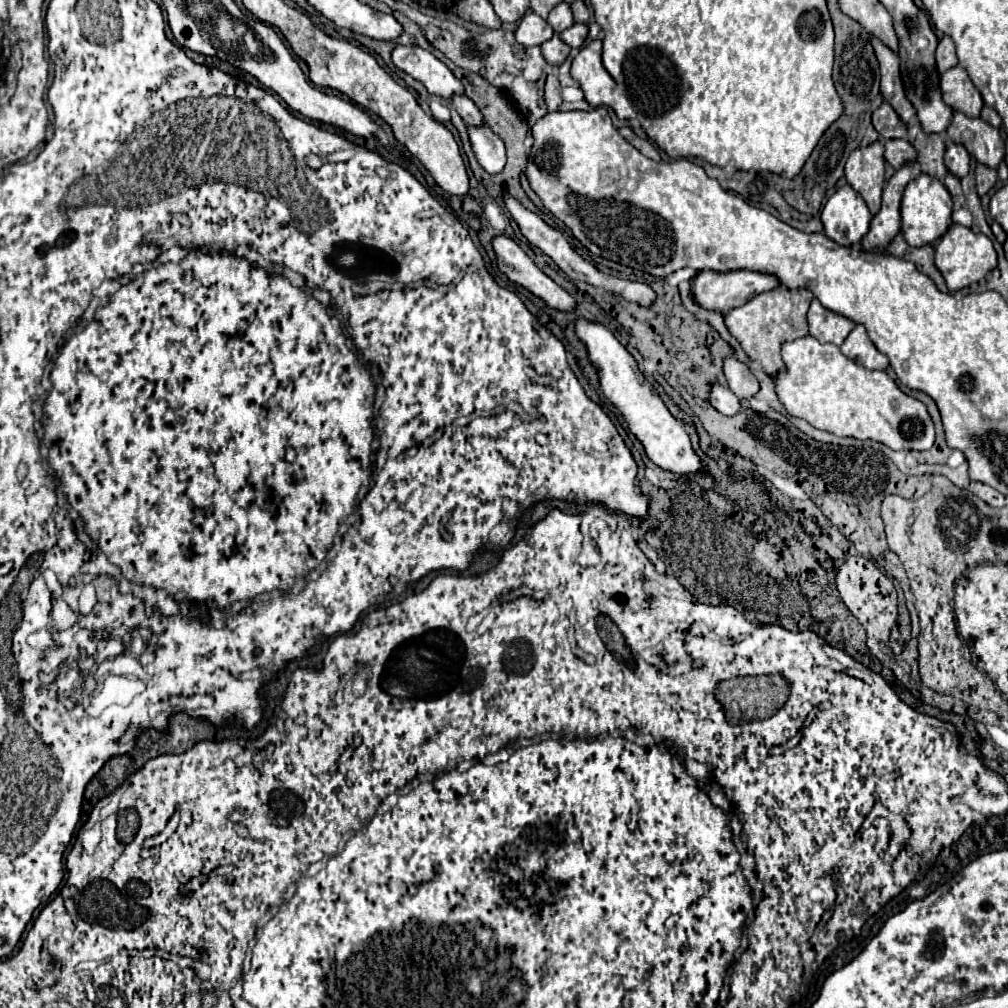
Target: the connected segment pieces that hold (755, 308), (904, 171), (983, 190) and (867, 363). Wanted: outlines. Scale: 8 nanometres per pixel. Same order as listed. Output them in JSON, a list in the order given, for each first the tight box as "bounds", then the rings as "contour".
[{"bounds":[724,287,814,375],"contour":[[[776,287],[772,291],[758,293],[746,305],[724,313],[724,323],[726,323],[726,329],[738,339],[746,355],[752,361],[760,361],[768,375],[776,375],[776,371],[784,369],[784,363],[780,357],[780,345],[784,341],[794,341],[798,337],[808,335],[806,313],[812,299],[814,297],[808,289],[790,291],[784,287]]]},{"bounds":[862,161,912,249],"contour":[[[912,161],[904,163],[886,183],[882,193],[882,207],[878,215],[872,217],[870,231],[862,239],[862,245],[866,249],[884,249],[892,235],[900,231],[900,199],[904,193],[904,187],[912,181]]]},{"bounds":[976,165,998,197],"contour":[[[978,165],[976,167],[976,189],[978,189],[978,195],[980,197],[986,195],[994,187],[996,179],[998,179],[998,173],[994,169],[984,167],[984,165]]]},{"bounds":[840,325,888,371],"contour":[[[862,325],[854,327],[854,331],[848,335],[848,339],[844,341],[844,345],[840,349],[848,359],[852,359],[854,363],[858,363],[866,369],[880,369],[880,371],[888,369],[888,357],[882,355],[874,347],[874,343],[870,341],[870,337]]]}]

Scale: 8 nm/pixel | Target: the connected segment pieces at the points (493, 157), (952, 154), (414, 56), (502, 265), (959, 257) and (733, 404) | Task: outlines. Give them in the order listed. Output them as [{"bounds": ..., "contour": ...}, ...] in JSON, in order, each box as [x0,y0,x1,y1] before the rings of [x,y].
[{"bounds":[468,125,506,173],"contour":[[[468,125],[468,137],[478,163],[488,173],[500,173],[506,165],[506,149],[502,139],[488,125],[480,125],[480,127]]]},{"bounds":[944,143,970,179],"contour":[[[952,143],[952,145],[946,149],[944,163],[946,163],[946,169],[948,169],[954,177],[958,177],[958,179],[962,179],[962,177],[968,175],[968,169],[970,169],[970,157],[968,157],[968,153],[966,153],[964,147]]]},{"bounds":[392,45,464,99],"contour":[[[396,45],[392,49],[392,63],[416,81],[424,83],[428,93],[446,99],[454,93],[464,93],[462,83],[452,75],[452,71],[430,51],[418,45]]]},{"bounds":[492,235,574,311],"contour":[[[496,235],[492,239],[492,247],[496,251],[500,273],[504,273],[512,283],[522,285],[524,289],[528,289],[554,309],[560,311],[574,309],[574,297],[568,295],[560,285],[556,285],[548,275],[544,275],[534,265],[534,261],[520,249],[518,243],[514,243],[510,237]]]},{"bounds":[934,223,996,291],"contour":[[[952,223],[934,247],[934,265],[942,273],[948,289],[958,291],[972,283],[982,281],[988,275],[988,271],[992,271],[992,267],[996,267],[996,251],[992,247],[992,241],[986,235]]]},{"bounds":[710,385,740,417],"contour":[[[722,385],[712,387],[710,403],[714,409],[718,409],[722,415],[728,415],[728,417],[734,417],[740,411],[740,401],[736,399],[736,395],[732,395],[732,391]]]}]

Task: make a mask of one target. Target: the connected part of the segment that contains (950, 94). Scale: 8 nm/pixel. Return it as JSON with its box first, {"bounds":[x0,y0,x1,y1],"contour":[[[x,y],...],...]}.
{"bounds":[940,65,984,117],"contour":[[[960,65],[942,73],[940,89],[942,89],[946,105],[950,105],[954,111],[962,111],[968,117],[980,115],[984,107],[982,95],[974,87],[974,83],[968,79],[968,73]]]}

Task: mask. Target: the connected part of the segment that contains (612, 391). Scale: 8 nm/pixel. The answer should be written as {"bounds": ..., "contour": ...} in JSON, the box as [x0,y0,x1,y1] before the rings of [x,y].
{"bounds":[574,317,702,475],"contour":[[[578,317],[574,321],[574,333],[586,345],[588,361],[598,371],[602,393],[622,413],[624,421],[628,423],[628,429],[642,443],[648,459],[654,465],[658,465],[660,469],[666,469],[666,471],[672,471],[672,473],[680,473],[680,475],[700,471],[702,469],[702,461],[694,453],[692,443],[688,439],[688,433],[684,431],[684,425],[672,417],[672,413],[666,409],[666,405],[662,403],[662,399],[658,397],[654,387],[640,373],[634,357],[612,335],[612,331],[608,327],[604,327],[602,323],[594,323],[594,321],[588,321],[584,317]]]}

